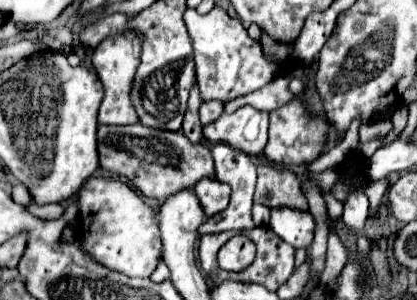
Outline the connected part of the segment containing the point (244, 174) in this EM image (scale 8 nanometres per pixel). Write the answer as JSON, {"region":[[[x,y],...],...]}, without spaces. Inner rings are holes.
{"region":[[[217,143],[211,147],[213,159],[215,159],[215,171],[217,171],[217,179],[221,183],[231,183],[231,203],[225,211],[221,211],[221,215],[213,215],[211,219],[207,219],[207,223],[203,223],[199,227],[199,235],[205,233],[221,233],[221,231],[247,231],[253,229],[255,223],[251,219],[251,205],[253,205],[253,193],[255,193],[255,181],[257,181],[257,167],[253,161],[249,161],[249,155],[233,149],[225,143]]]}

